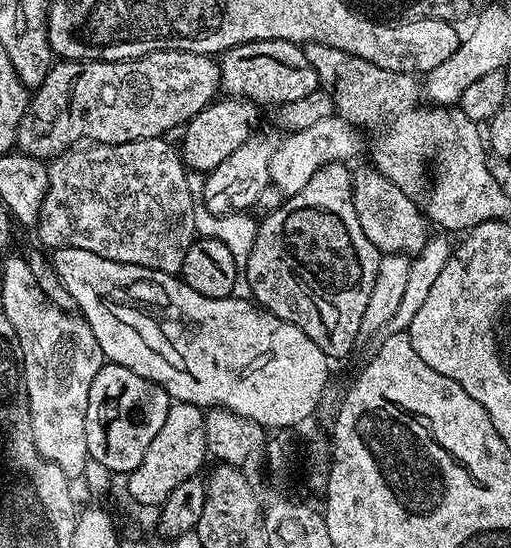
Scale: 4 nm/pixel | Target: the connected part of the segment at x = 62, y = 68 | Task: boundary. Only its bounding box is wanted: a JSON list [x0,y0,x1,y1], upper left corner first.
[16,50,222,160]

